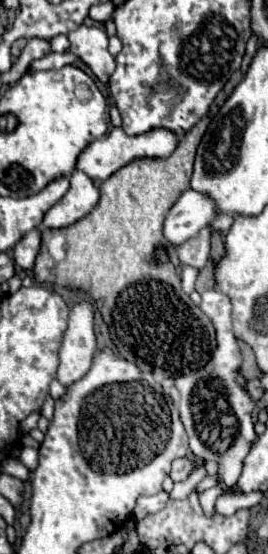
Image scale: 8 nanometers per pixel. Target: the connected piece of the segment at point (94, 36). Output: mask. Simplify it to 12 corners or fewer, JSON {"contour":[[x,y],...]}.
{"contour":[[81,25],[67,37],[101,83],[115,71],[103,27]]}

